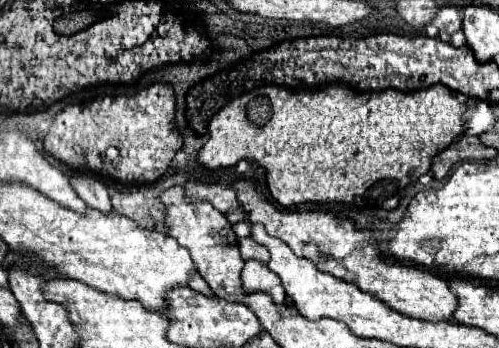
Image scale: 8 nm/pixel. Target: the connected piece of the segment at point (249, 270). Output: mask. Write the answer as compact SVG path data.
M245 261L245 267L241 271L241 281L243 281L245 293L263 291L273 297L273 303L277 303L277 305L285 303L285 291L281 287L281 279L277 279L277 275L273 271L269 271L263 263Z

